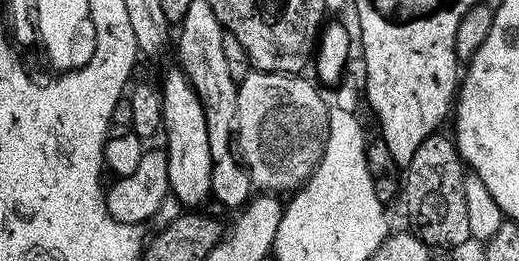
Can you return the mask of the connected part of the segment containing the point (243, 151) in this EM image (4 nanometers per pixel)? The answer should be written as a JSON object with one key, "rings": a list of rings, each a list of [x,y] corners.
{"rings":[[[255,70],[249,76],[245,76],[245,80],[241,83],[238,83],[239,91],[237,92],[237,116],[235,117],[235,133],[233,135],[234,141],[237,143],[237,154],[241,159],[244,166],[246,166],[247,171],[251,173],[251,185],[256,191],[259,192],[280,192],[279,190],[288,190],[288,192],[294,192],[299,189],[299,187],[306,184],[309,179],[311,179],[311,173],[317,168],[317,164],[321,160],[321,156],[325,152],[325,144],[327,143],[327,137],[329,136],[329,116],[327,115],[329,109],[329,102],[326,102],[325,99],[319,95],[319,90],[310,82],[309,79],[303,78],[307,76],[300,76],[299,74],[271,74],[268,70]]]}

